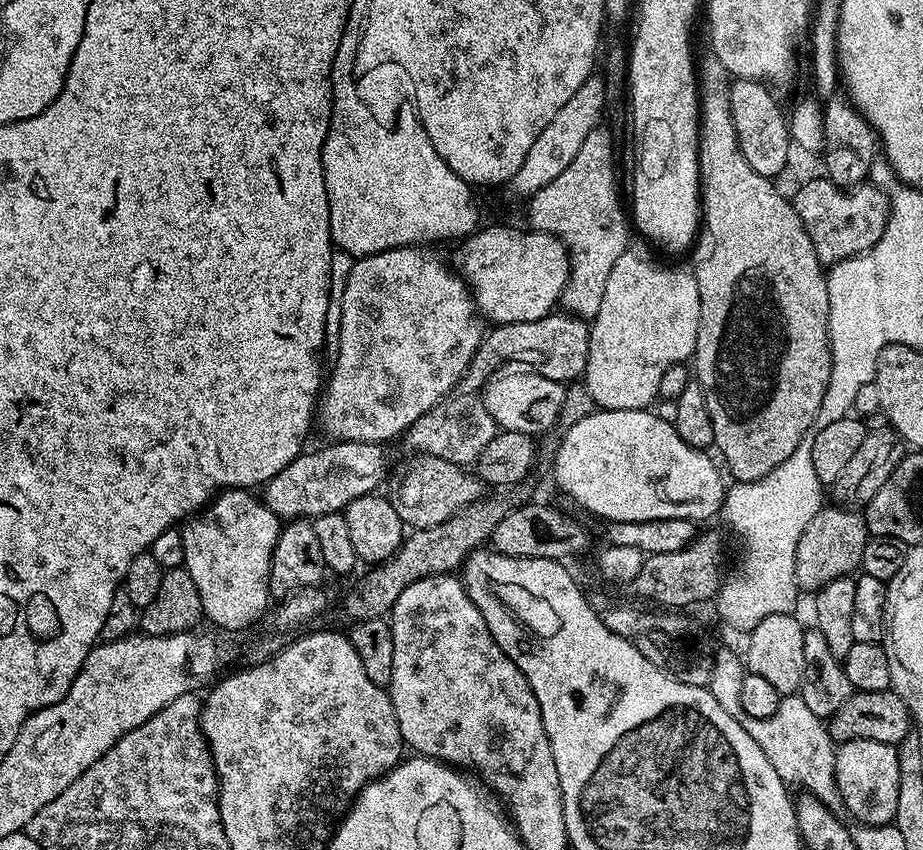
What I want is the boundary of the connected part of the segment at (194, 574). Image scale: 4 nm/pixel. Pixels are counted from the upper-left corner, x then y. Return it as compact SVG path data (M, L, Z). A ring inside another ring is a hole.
M243 488L227 489L191 517L182 528L186 546L182 567L188 571L190 578L194 578L194 586L198 586L198 594L202 598L205 617L209 621L212 619L217 629L248 628L264 611L269 611L270 566L282 521L265 506L263 499L256 497L255 500L252 495L251 491Z

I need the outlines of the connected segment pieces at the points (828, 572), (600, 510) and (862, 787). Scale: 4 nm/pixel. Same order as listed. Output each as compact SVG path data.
M843 506L821 508L810 526L802 530L802 538L798 538L798 554L794 558L797 589L805 588L809 594L815 594L838 578L852 576L860 568L862 550L866 550L869 539L870 533L859 511Z
M597 410L568 428L550 472L553 477L556 476L557 486L574 503L601 516L604 522L646 522L662 518L686 518L703 522L711 516L719 517L726 499L725 477L717 461L712 461L708 455L707 451L682 442L675 423L671 419L663 420L655 416L652 410Z
M846 740L836 748L836 789L840 791L840 804L856 819L860 826L878 828L893 823L898 810L898 754L896 745L869 740Z

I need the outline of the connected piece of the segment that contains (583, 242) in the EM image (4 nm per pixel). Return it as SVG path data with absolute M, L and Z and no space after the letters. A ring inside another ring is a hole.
M607 127L595 128L590 134L586 134L586 142L582 142L582 150L550 182L550 186L542 186L528 201L528 220L537 232L545 232L551 236L557 236L568 249L568 281L564 287L564 293L560 295L560 304L565 313L578 316L585 322L590 322L598 314L598 306L602 306L602 294L606 291L606 278L610 278L610 270L614 262L623 252L629 251L628 228L630 232L630 220L626 215L626 208L620 205L620 188L616 185L616 156L612 153L612 136L606 130Z

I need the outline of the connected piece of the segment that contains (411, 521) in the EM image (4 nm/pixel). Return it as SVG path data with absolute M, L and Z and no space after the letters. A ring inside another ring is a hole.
M419 454L413 455L411 459L408 469L401 474L400 481L396 484L396 496L394 495L398 514L409 529L438 526L470 507L472 503L477 503L485 495L484 481L461 465Z

